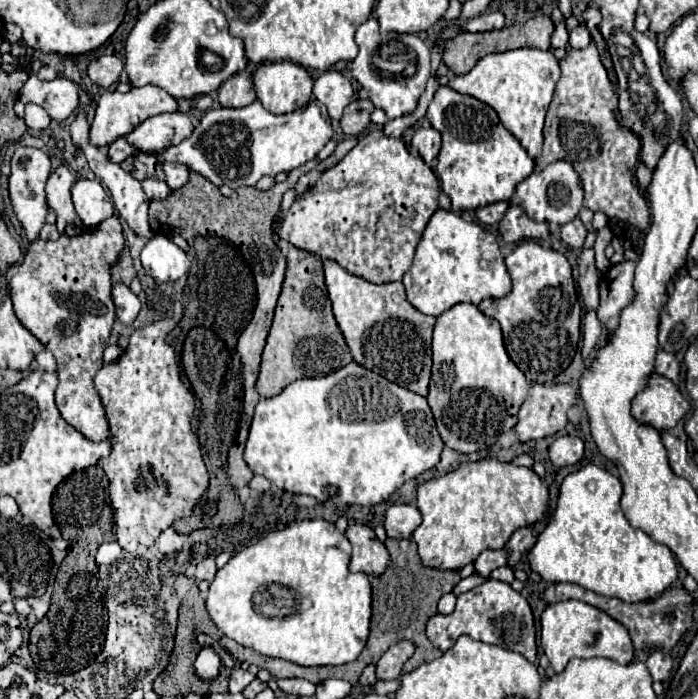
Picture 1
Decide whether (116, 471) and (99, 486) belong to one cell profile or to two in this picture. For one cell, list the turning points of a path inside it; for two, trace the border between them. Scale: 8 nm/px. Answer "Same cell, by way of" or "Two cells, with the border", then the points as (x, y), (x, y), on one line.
Two cells, with the border (98, 465), (103, 469), (103, 472), (105, 472), (107, 478), (109, 479), (110, 501), (114, 510), (114, 538)

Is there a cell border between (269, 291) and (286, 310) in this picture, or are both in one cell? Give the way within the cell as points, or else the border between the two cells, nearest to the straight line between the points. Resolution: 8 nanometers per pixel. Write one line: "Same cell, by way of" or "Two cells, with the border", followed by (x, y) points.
Two cells, with the border (273, 318), (286, 274), (286, 258), (276, 243), (277, 239)

